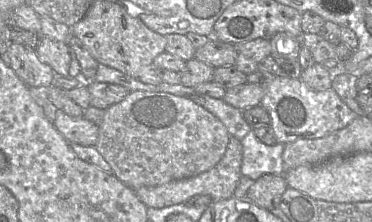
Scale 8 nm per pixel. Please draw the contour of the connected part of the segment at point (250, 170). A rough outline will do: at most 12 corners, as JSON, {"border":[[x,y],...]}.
{"border":[[241,140],[241,177],[284,175],[285,144]]}

